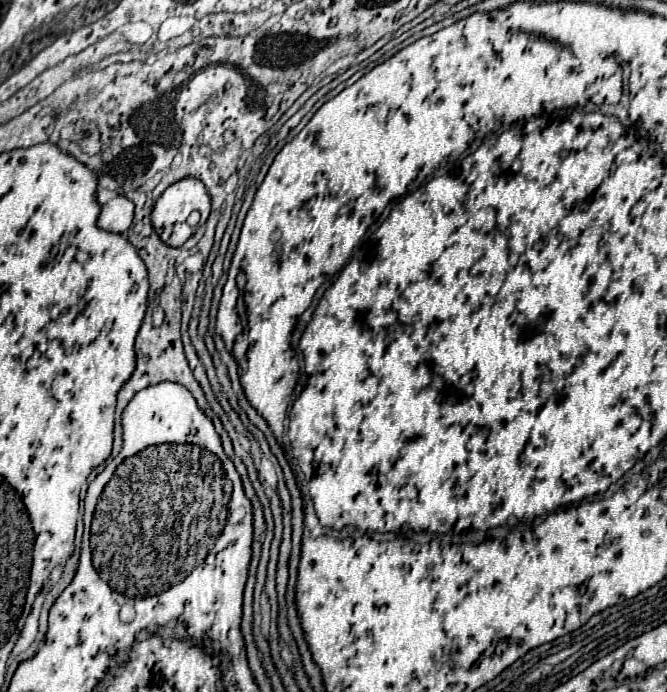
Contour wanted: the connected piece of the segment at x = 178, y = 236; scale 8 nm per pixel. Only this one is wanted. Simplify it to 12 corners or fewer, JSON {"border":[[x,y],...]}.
{"border":[[196,178],[168,186],[152,210],[164,244],[182,246],[196,232],[186,224],[200,210],[210,214],[210,196]]}

